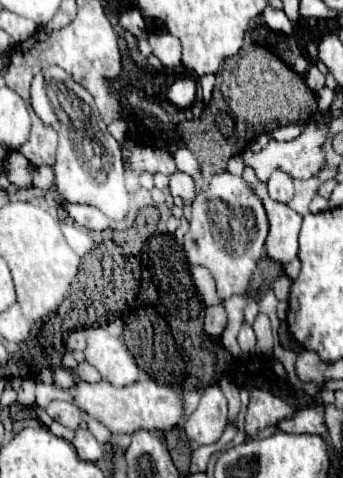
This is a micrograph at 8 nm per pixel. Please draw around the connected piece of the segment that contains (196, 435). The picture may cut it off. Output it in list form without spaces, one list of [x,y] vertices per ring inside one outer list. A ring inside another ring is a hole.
[[[209,385],[199,401],[199,407],[187,417],[185,433],[195,445],[217,443],[227,425],[227,399],[219,385]]]

